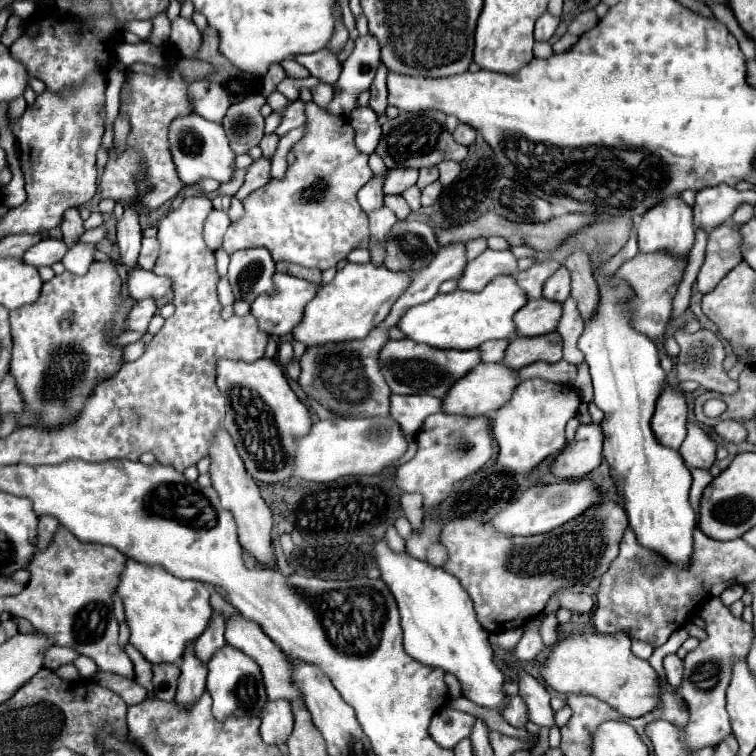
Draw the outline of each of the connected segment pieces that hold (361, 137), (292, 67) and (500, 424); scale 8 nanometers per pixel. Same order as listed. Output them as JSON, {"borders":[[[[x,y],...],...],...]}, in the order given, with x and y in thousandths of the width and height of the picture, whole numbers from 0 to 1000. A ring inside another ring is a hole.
{"borders":[[[[471,142],[460,157],[471,173],[471,194],[487,205],[495,202],[503,184],[503,165],[497,163],[497,149],[489,142]]],[[[376,78],[370,86],[373,86],[373,91],[378,94],[381,102],[392,102],[392,104],[407,102],[407,91],[402,91],[402,86],[397,86],[397,83],[389,81],[389,78]]],[[[714,499],[688,504],[675,530],[648,552],[651,575],[659,586],[659,612],[683,626],[698,626],[722,604],[741,599],[749,589],[746,565],[757,552],[762,552],[765,536],[767,522],[751,509],[720,504]]]]}

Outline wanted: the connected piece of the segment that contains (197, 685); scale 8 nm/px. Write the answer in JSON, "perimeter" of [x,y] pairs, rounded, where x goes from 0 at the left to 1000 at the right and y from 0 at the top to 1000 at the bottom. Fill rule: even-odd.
{"perimeter":[[[249,853],[241,877],[238,877],[238,898],[235,898],[235,914],[233,914],[233,930],[235,933],[251,933],[270,917],[272,911],[272,880],[259,869],[257,853]]]}

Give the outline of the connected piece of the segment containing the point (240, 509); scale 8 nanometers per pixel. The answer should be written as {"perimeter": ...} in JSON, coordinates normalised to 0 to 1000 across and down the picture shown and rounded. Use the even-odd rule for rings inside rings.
{"perimeter":[[[288,567],[286,578],[278,589],[278,634],[280,634],[280,644],[286,647],[294,671],[307,676],[312,692],[315,692],[315,716],[320,721],[320,726],[325,731],[331,731],[341,745],[352,747],[352,750],[365,750],[365,729],[360,721],[360,700],[362,700],[362,687],[360,687],[360,676],[352,668],[352,663],[344,655],[344,644],[336,639],[336,634],[325,626],[323,612],[317,607],[317,602],[312,599],[312,591],[307,589],[307,578],[302,578],[299,567]]]}

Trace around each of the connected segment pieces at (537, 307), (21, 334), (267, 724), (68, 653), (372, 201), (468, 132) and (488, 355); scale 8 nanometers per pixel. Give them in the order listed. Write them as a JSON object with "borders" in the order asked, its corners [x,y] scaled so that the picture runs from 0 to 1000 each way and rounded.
{"borders":[[[[698,398],[683,417],[680,430],[688,446],[709,446],[722,443],[735,435],[735,425],[741,422],[741,403],[733,398]]],[[[124,345],[119,351],[119,358],[108,366],[90,358],[85,358],[82,364],[71,364],[56,377],[56,388],[48,401],[13,411],[19,451],[13,496],[19,499],[21,512],[29,522],[32,544],[42,544],[48,552],[45,565],[74,567],[95,560],[111,541],[124,512],[159,491],[159,485],[164,483],[164,467],[156,456],[148,456],[148,448],[159,446],[167,438],[167,419],[177,401],[177,396],[161,393],[161,369],[156,366],[151,351]]],[[[378,925],[352,927],[344,951],[344,972],[354,985],[373,985],[381,980],[389,962],[389,946]]],[[[71,853],[69,858],[61,861],[61,869],[58,869],[58,882],[74,888],[77,882],[87,880],[87,877],[98,877],[98,872],[103,869],[106,864],[93,858],[93,856],[79,856],[79,853]]],[[[511,229],[508,231],[495,231],[474,255],[474,266],[479,271],[479,276],[487,282],[492,276],[500,276],[503,269],[508,269],[508,255],[505,255],[505,245],[508,245]]],[[[611,163],[603,168],[603,173],[601,173],[598,179],[601,179],[601,184],[603,184],[608,192],[616,192],[616,194],[624,192],[627,184],[630,184],[630,173],[627,173],[624,168],[619,168],[619,165],[611,165]]],[[[672,448],[646,451],[646,454],[635,456],[635,459],[632,459],[632,464],[635,464],[638,480],[661,480],[661,478],[664,478],[664,472],[667,472],[669,456],[672,456]]]]}

